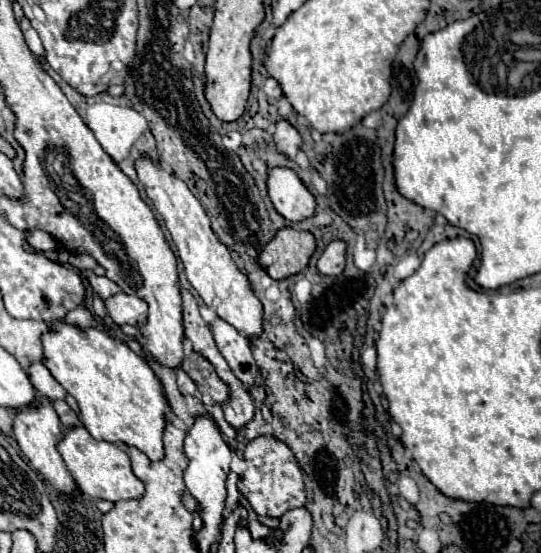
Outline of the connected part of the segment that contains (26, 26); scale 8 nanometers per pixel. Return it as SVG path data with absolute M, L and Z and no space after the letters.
M26 18L22 20L20 28L22 28L22 34L24 34L24 40L26 40L26 44L28 44L30 52L32 52L34 56L42 56L42 54L44 54L44 48L42 48L42 42L40 42L40 38L38 38L36 30L34 30L34 28L30 26L30 22L28 22Z

